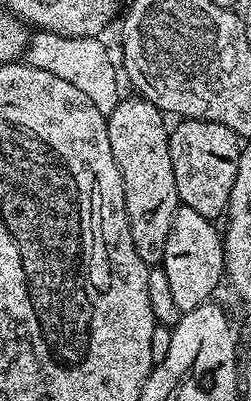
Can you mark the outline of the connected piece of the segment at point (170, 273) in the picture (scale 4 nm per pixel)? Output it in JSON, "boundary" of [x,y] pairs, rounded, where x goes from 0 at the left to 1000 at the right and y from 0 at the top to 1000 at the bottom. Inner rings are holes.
{"boundary":[[[725,511],[705,521],[705,531],[689,531],[689,561],[673,561],[673,601],[657,601],[657,641],[641,668],[669,691],[677,728],[689,731],[693,758],[717,781],[765,776],[805,756],[829,753],[853,738],[841,733],[869,721],[873,703],[892,703],[888,599],[876,569],[865,571],[857,564],[845,549],[801,541],[801,531]]]}

